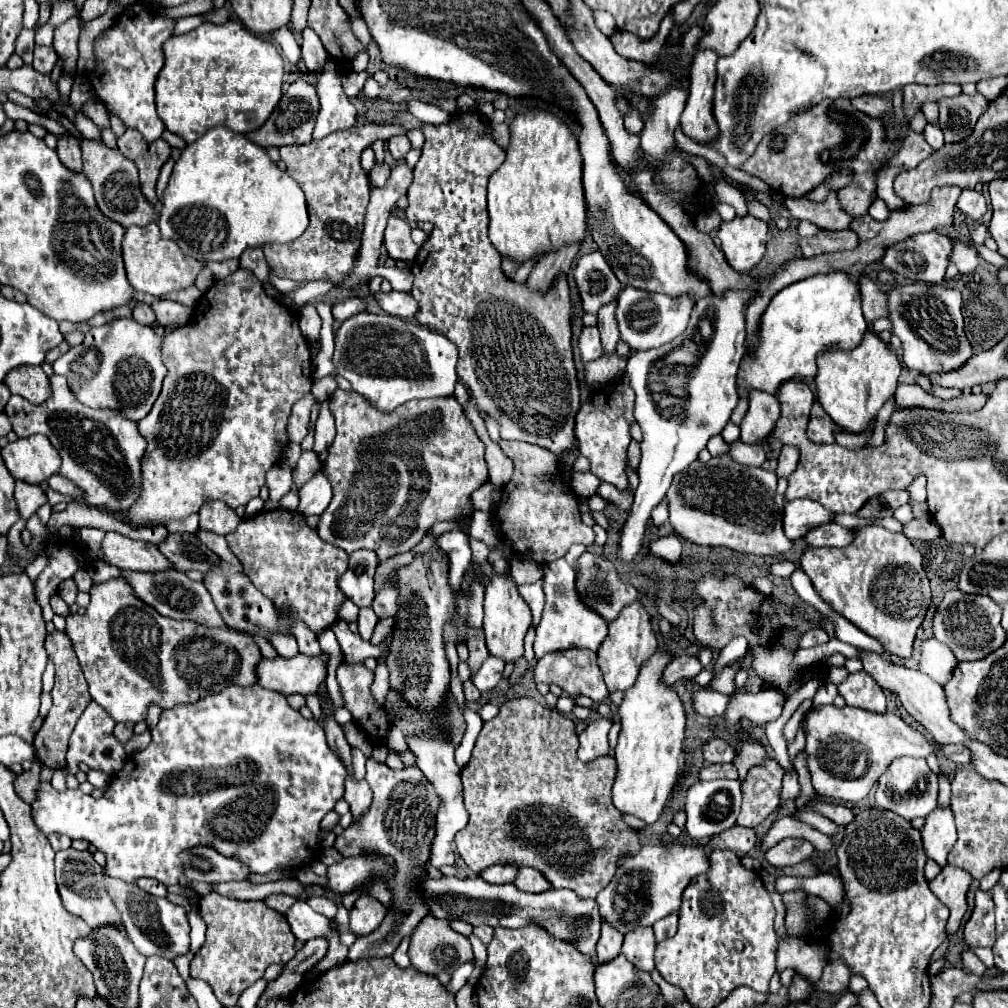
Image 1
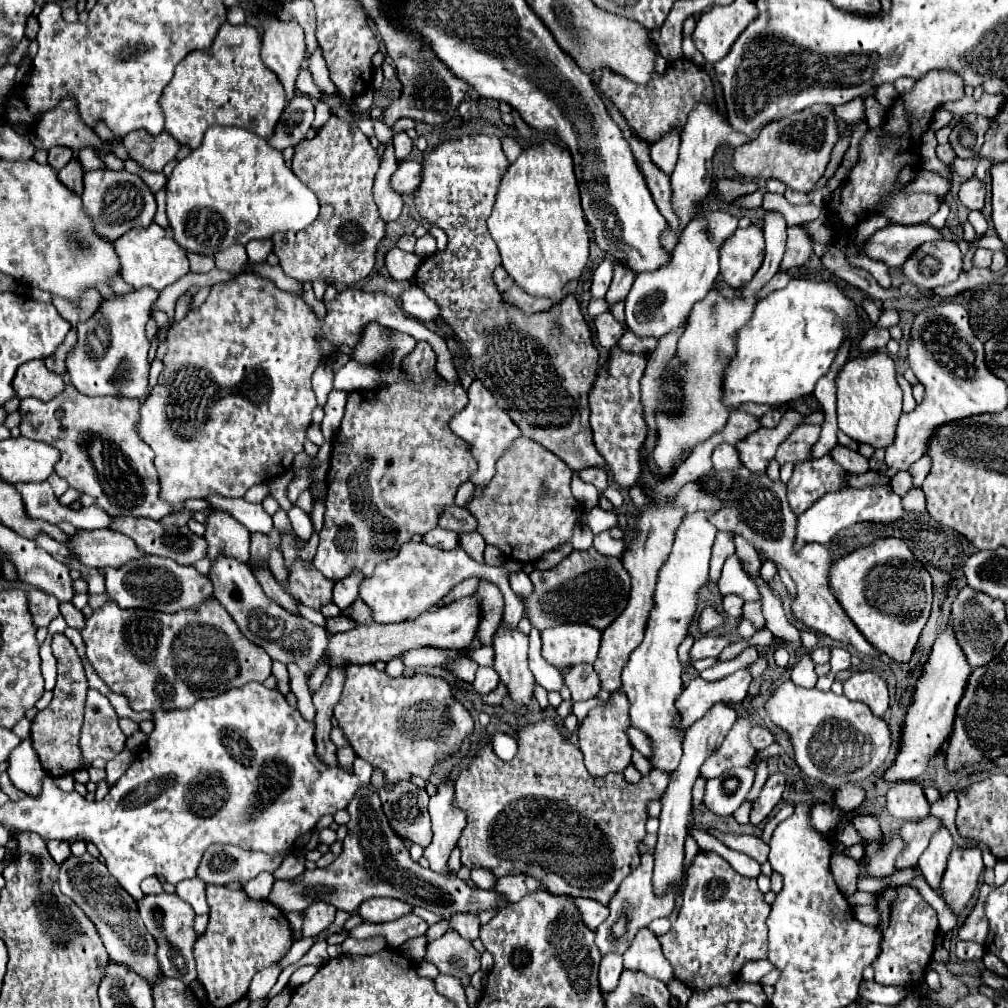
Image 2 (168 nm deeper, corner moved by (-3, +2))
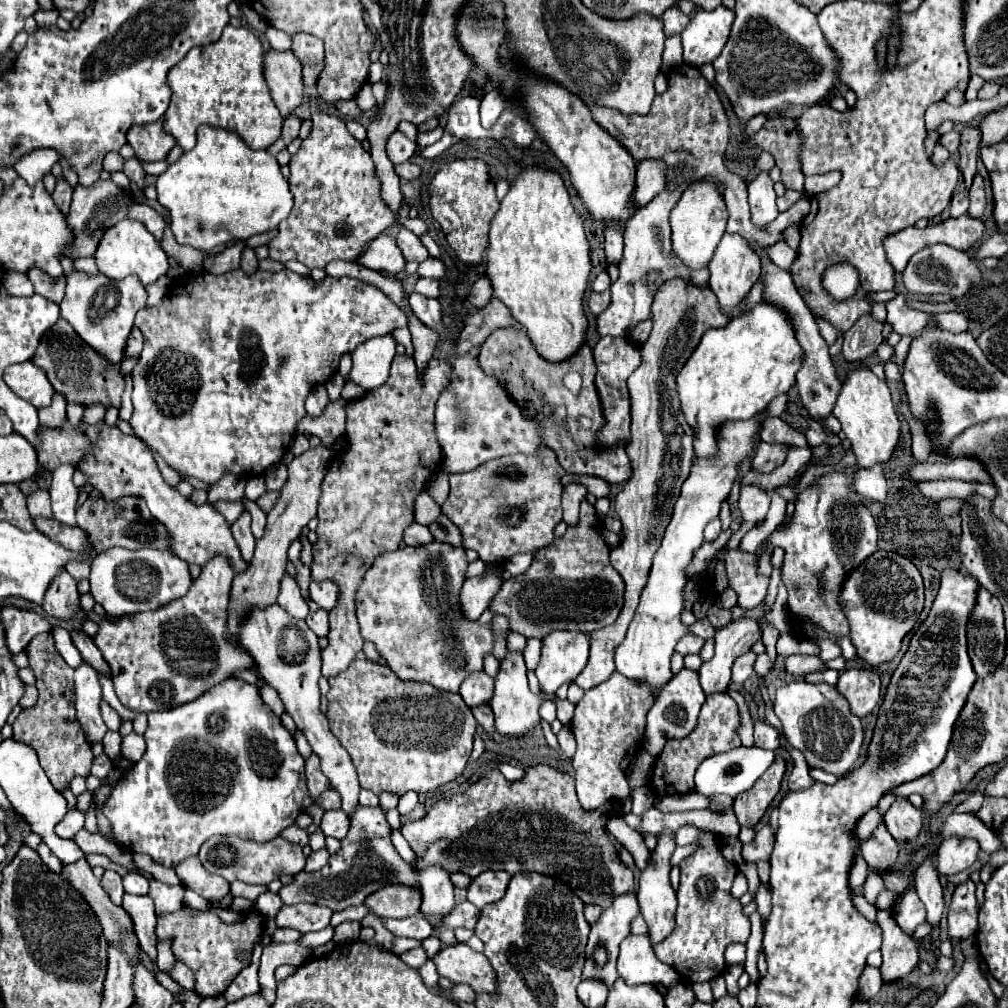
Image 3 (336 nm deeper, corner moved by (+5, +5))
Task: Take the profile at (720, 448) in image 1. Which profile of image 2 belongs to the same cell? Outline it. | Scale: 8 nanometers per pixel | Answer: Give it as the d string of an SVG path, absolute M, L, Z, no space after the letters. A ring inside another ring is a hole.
M789 410L773 430L759 428L751 436L747 436L743 442L737 444L737 452L739 452L741 462L751 472L765 474L767 464L775 458L777 446L799 426L801 420L803 420L803 416L799 412Z

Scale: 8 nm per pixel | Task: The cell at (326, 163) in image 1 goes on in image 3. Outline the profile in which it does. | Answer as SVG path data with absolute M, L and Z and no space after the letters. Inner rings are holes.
M311 97L311 133L301 143L299 151L291 157L291 175L289 185L291 193L295 195L295 205L291 215L279 223L279 233L269 243L269 257L281 263L287 263L291 259L297 259L305 263L309 269L325 269L331 261L355 261L361 251L367 247L369 241L373 241L377 235L381 235L391 223L395 223L395 215L385 207L385 203L379 197L379 181L373 171L373 161L369 151L361 147L361 143L345 129L343 119L335 115L327 115L319 109L317 97Z

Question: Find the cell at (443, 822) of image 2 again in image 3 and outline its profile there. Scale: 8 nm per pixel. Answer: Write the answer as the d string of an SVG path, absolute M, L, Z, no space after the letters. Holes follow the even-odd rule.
M431 865L419 871L419 885L423 893L421 911L431 925L437 925L439 917L449 913L455 905L451 873L447 873L445 869L439 869L439 865L435 867Z

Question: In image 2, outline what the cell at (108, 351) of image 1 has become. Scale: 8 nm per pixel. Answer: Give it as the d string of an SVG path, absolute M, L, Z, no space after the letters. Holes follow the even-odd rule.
M147 286L129 294L115 294L113 298L103 296L99 310L77 324L79 342L67 356L67 368L71 382L79 392L85 396L125 396L145 400L149 376L149 340L145 336L145 324L157 296L159 292Z

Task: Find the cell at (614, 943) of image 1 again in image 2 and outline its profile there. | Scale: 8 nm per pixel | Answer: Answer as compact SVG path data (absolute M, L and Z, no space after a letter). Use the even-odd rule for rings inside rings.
M607 954L601 958L601 968L599 968L599 990L601 994L609 994L615 990L619 976L623 972L623 958L619 954Z

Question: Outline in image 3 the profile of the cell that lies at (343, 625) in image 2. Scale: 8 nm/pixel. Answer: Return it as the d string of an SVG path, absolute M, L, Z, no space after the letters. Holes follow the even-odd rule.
M319 609L319 611L309 611L307 615L307 625L315 631L317 637L325 637L329 633L329 619L327 619L327 611Z

